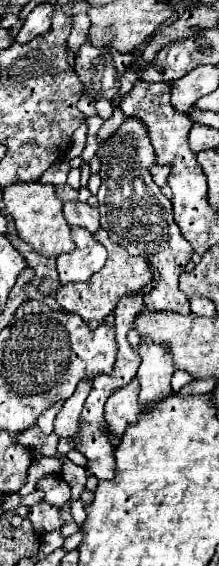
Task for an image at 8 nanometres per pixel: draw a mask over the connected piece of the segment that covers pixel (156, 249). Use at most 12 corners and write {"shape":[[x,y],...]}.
{"shape":[[148,131],[100,145],[100,227],[160,273],[148,311],[190,313],[194,249],[152,181]]}

